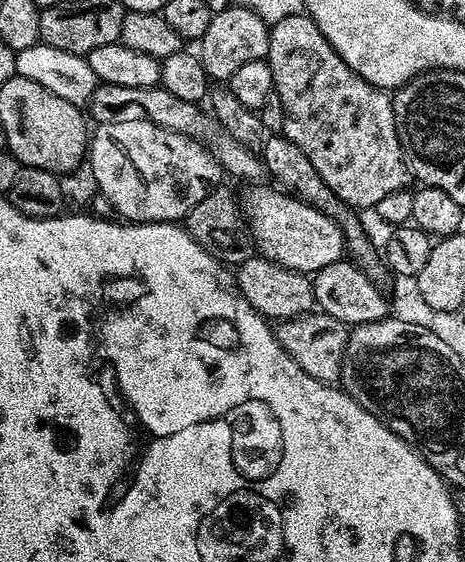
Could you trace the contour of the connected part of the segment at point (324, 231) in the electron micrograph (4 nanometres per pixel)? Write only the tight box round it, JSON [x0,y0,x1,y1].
[240,185,346,276]

